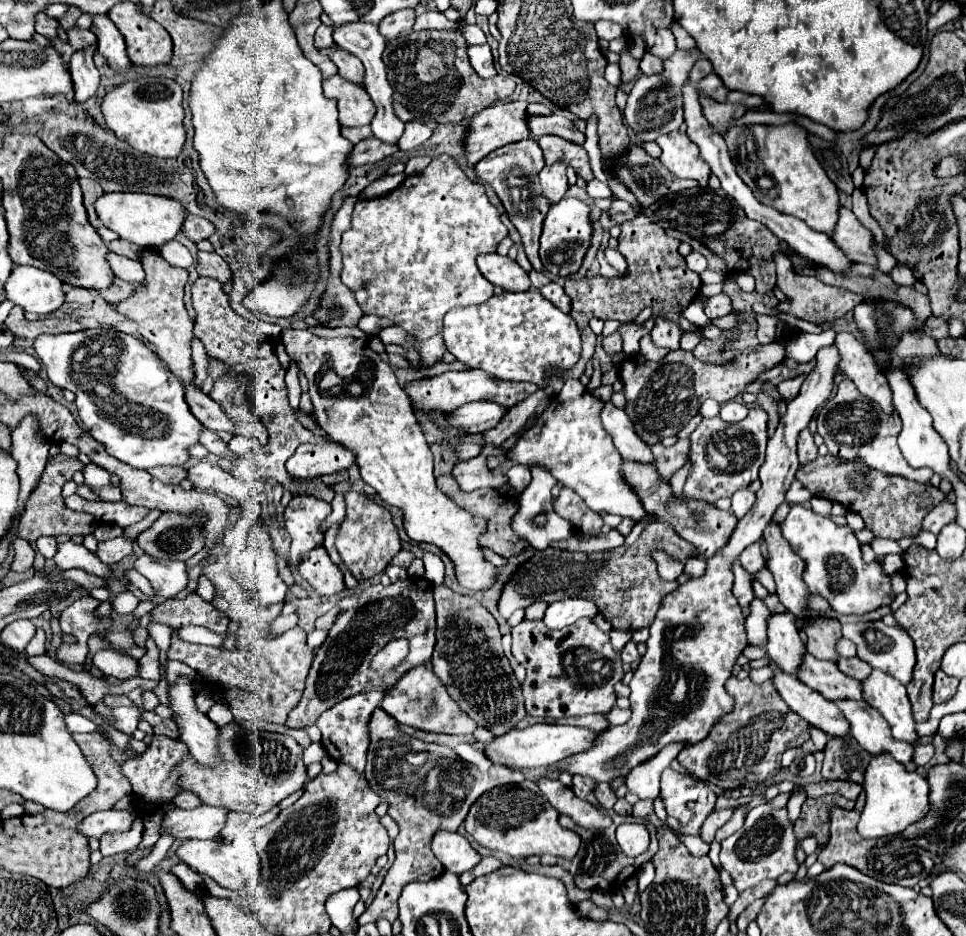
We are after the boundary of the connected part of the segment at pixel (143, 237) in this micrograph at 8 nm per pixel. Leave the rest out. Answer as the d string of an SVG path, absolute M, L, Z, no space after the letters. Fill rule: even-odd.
M105 193L103 197L97 199L95 209L107 229L115 231L125 241L137 243L143 249L149 247L157 249L163 243L175 239L187 217L187 211L179 201L159 195L143 195L143 193Z

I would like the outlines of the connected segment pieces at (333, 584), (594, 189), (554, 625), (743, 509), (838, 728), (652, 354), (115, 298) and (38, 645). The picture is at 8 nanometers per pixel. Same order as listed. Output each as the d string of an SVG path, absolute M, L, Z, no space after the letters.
M323 545L315 547L303 555L301 565L299 565L299 573L313 585L315 593L319 593L323 597L339 595L345 589L343 575L331 563Z
M593 179L593 181L587 183L587 193L593 199L597 199L597 197L611 197L611 189L605 183L597 181L597 179Z
M567 597L567 599L551 603L543 621L551 629L563 629L563 627L569 627L571 623L575 623L581 617L595 617L595 615L597 615L595 601Z
M741 489L733 495L733 505L731 505L731 511L735 513L737 519L741 519L755 503L755 493L749 491L749 489Z
M771 663L771 669L775 671L773 683L783 697L783 701L795 711L801 719L805 719L809 725L821 729L829 737L847 737L849 735L849 723L843 717L841 709L823 699L817 691L811 691L805 683L801 683L797 677L789 677L783 671Z
M645 335L645 337L641 339L641 351L643 351L643 355L647 355L647 359L651 359L651 361L659 361L659 359L663 359L663 357L669 353L669 349L657 347L657 345L651 341L651 335Z
M117 279L111 289L99 291L99 293L101 293L101 297L103 297L105 301L109 301L109 303L113 305L113 303L121 303L121 301L125 301L127 297L131 297L131 295L135 293L135 287L139 287L139 285L143 285L143 283L127 283L127 281Z
M37 629L35 637L33 637L31 643L27 645L25 653L27 653L27 655L43 655L43 653L45 653L45 633L43 633L43 629Z

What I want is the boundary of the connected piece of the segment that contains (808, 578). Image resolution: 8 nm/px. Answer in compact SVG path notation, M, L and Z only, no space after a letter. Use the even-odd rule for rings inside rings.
M793 505L787 519L783 521L781 533L793 551L805 561L803 581L807 583L809 591L813 595L825 597L837 613L863 615L893 601L889 599L889 575L885 575L881 567L863 563L859 541L849 527L833 523L829 517L811 511L811 507Z

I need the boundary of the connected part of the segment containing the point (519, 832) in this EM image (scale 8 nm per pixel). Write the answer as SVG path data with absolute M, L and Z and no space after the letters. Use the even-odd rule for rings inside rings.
M509 783L501 787L493 787L483 793L469 809L465 817L467 833L479 841L483 847L491 851L503 851L515 859L525 859L529 855L557 855L563 859L573 859L579 851L579 835L575 831L567 831L557 823L559 813L541 793L537 783Z

